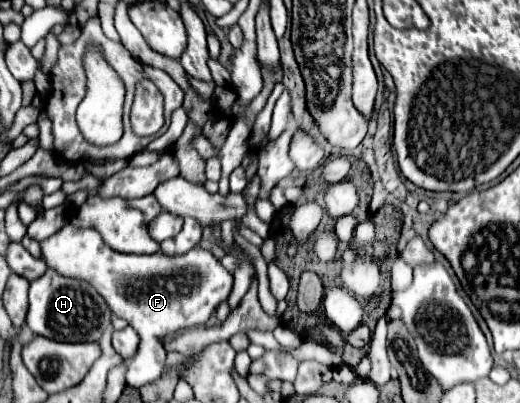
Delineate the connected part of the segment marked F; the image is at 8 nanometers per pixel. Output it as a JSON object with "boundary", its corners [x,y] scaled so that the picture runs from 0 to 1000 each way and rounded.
{"boundary":[[[129,553],[106,583],[83,593],[83,603],[75,608],[79,608],[79,633],[90,663],[113,672],[113,682],[121,687],[144,687],[152,697],[175,702],[175,712],[183,712],[183,722],[198,732],[210,767],[225,787],[240,792],[271,831],[267,871],[260,891],[244,901],[248,960],[271,960],[310,935],[310,911],[317,906],[317,886],[321,886],[313,841],[337,821],[375,811],[375,806],[394,806],[402,787],[413,777],[417,757],[437,747],[448,712],[448,682],[425,658],[425,648],[402,618],[390,618],[390,613],[371,613],[363,628],[352,628],[352,633],[313,633],[310,623],[294,633],[240,633],[210,618],[183,568],[152,568],[137,553]]]}

